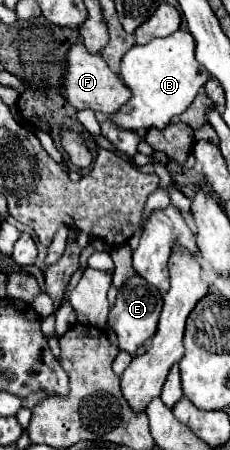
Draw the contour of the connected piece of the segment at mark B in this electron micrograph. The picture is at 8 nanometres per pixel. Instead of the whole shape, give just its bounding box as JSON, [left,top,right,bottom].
[109,31,209,131]

